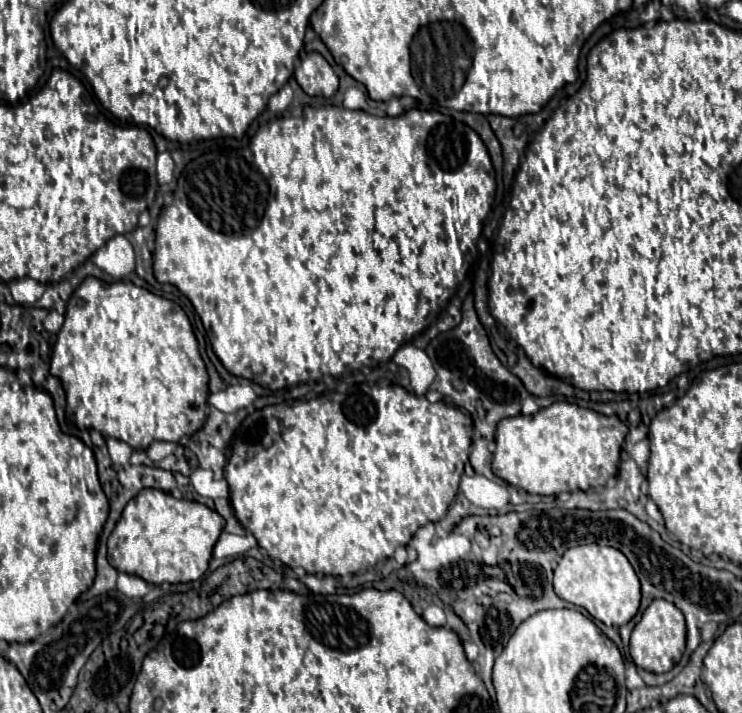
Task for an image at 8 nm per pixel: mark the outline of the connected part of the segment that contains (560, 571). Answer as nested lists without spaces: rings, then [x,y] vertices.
[[[586,544],[566,550],[554,570],[554,590],[562,600],[588,610],[606,626],[628,624],[640,608],[640,582],[634,568],[620,550],[608,546]]]

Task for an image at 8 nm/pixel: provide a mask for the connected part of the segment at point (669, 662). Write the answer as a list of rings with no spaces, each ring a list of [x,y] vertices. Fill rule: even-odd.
[[[654,600],[646,612],[642,614],[642,620],[634,626],[630,636],[630,656],[634,664],[646,672],[664,674],[674,668],[674,664],[680,662],[686,648],[686,626],[682,612],[666,600]]]

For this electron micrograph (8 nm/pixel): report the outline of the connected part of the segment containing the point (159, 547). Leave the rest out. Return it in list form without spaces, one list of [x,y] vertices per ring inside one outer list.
[[[142,490],[128,502],[108,538],[108,562],[148,584],[194,582],[208,570],[212,548],[224,530],[224,518],[194,500],[174,498],[162,490]]]

